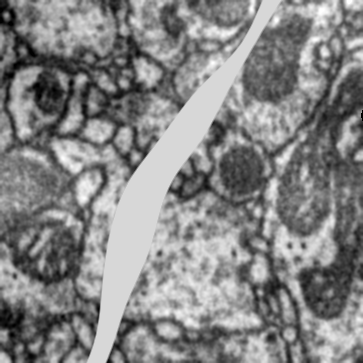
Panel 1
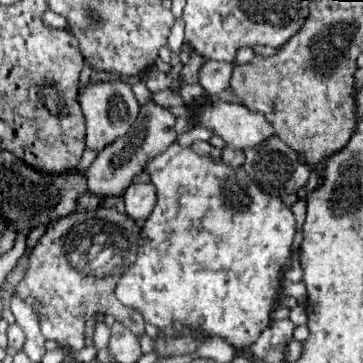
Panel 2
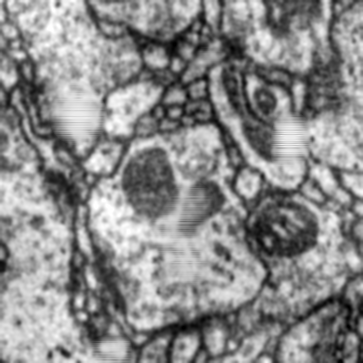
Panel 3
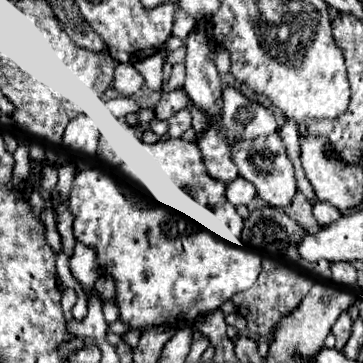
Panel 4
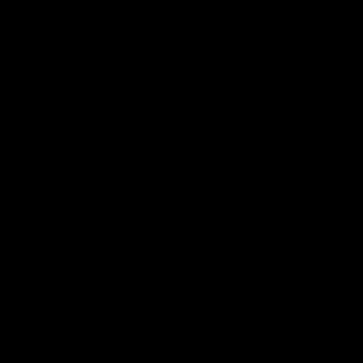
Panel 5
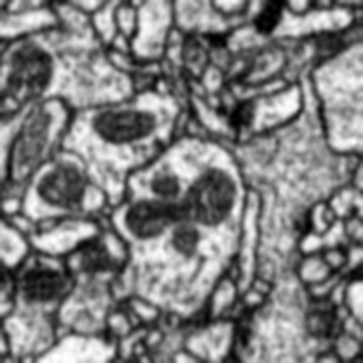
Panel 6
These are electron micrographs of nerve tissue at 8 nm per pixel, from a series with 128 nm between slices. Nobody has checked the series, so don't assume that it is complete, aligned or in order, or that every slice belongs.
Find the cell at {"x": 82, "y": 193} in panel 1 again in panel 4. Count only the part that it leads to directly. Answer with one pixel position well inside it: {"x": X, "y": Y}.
{"x": 240, "y": 192}

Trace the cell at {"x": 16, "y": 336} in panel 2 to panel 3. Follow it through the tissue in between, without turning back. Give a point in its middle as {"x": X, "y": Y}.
{"x": 362, "y": 327}

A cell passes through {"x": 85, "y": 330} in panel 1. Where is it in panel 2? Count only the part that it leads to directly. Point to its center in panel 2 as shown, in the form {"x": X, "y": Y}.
{"x": 126, "y": 347}

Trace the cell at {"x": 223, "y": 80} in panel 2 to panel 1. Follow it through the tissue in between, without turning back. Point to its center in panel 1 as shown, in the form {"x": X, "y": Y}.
{"x": 149, "y": 75}

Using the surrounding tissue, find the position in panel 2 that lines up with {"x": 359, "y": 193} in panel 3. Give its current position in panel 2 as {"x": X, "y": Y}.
{"x": 24, "y": 217}

